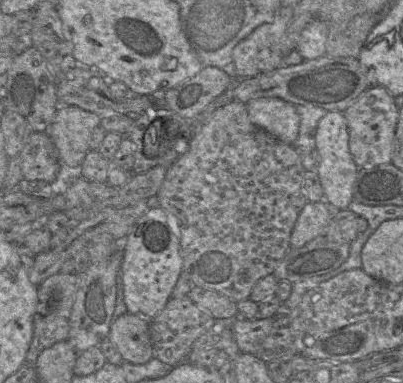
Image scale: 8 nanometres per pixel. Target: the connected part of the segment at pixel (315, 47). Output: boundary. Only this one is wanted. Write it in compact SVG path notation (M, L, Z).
M322 17L312 19L301 31L296 50L304 60L312 60L326 55L329 28Z

